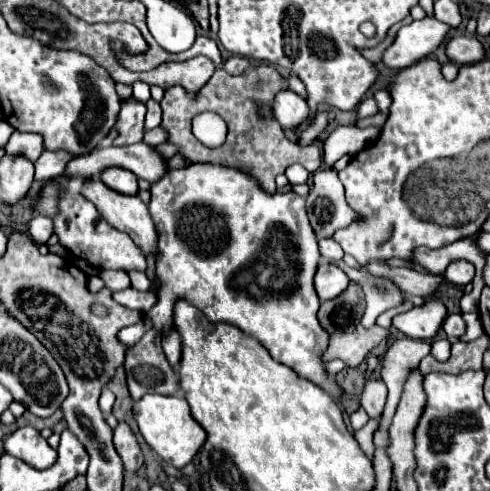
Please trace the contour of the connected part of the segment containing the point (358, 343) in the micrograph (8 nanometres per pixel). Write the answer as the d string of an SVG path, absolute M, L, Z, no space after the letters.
M348 285L348 289L344 293L340 293L340 297L332 299L332 301L324 301L320 305L318 311L318 321L320 325L330 333L330 345L324 353L324 361L332 361L332 359L342 359L348 367L358 367L366 355L382 341L386 341L390 337L390 329L384 327L372 327L366 329L360 325L360 317L364 315L364 293L360 293L360 285Z

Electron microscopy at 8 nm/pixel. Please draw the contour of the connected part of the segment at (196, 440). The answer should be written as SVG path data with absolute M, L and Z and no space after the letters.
M144 395L140 401L134 403L134 415L140 427L142 437L146 439L146 443L164 459L170 461L170 465L174 465L176 469L186 467L188 463L192 463L192 459L196 457L196 453L200 451L200 447L206 441L206 431L204 427L192 417L190 407L186 403L186 399L176 397L176 395Z

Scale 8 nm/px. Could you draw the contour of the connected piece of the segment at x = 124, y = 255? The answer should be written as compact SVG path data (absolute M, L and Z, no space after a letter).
M66 193L60 199L60 213L52 219L54 221L54 233L60 237L60 245L68 249L74 257L88 261L90 265L98 269L108 269L108 271L142 271L146 273L146 257L140 251L136 243L126 233L120 233L118 229L112 229L96 207L82 197L80 193Z

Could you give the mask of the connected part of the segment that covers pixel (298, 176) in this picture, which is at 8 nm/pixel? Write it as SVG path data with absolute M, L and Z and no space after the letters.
M292 165L288 171L286 171L286 177L288 177L288 181L292 183L292 185L296 185L296 183L306 183L308 181L308 171L302 167L302 165Z

